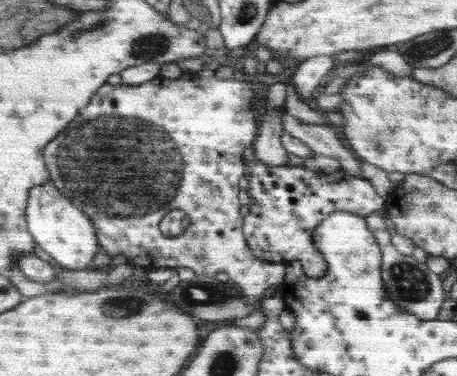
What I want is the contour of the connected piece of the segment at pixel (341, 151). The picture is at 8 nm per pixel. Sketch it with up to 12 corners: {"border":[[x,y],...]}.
{"border":[[284,111],[282,127],[314,156],[364,178],[362,164],[337,129],[306,124]]}

